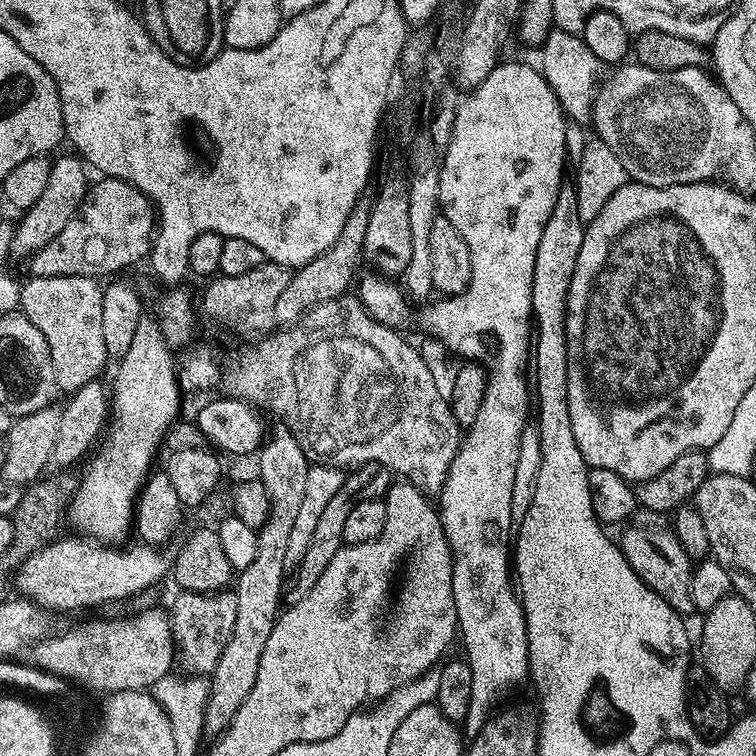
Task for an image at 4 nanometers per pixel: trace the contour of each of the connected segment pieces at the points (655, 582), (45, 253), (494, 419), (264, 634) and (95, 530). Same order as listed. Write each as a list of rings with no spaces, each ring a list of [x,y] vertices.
[[[635,526],[636,528],[625,527],[624,533],[618,536],[618,543],[626,562],[658,594],[665,602],[681,616],[688,618],[696,612],[694,598],[690,592],[690,582],[692,581],[692,569],[694,561],[691,556],[686,554],[682,542],[678,542],[675,532],[667,527],[661,526]]]
[[[113,176],[97,179],[84,195],[82,206],[66,222],[62,234],[54,234],[42,250],[28,257],[26,267],[32,276],[90,276],[101,278],[120,272],[152,251],[158,213],[146,194],[142,194],[128,180]]]
[[[501,62],[476,88],[467,93],[463,101],[459,101],[454,126],[450,134],[448,149],[440,167],[440,212],[462,234],[466,246],[470,250],[470,264],[472,273],[468,289],[457,296],[437,299],[433,308],[424,312],[424,328],[429,337],[435,338],[448,349],[449,353],[463,358],[465,361],[479,364],[488,373],[486,394],[482,398],[482,410],[478,410],[478,418],[474,418],[471,428],[460,441],[460,449],[448,471],[448,477],[438,494],[438,511],[440,524],[444,528],[444,537],[452,548],[452,589],[454,590],[454,610],[456,611],[456,626],[459,639],[464,639],[464,652],[470,666],[470,710],[462,721],[462,728],[469,737],[478,735],[482,726],[488,720],[490,713],[497,707],[496,699],[507,690],[511,684],[529,675],[528,670],[528,623],[524,620],[524,605],[520,602],[517,589],[514,587],[514,568],[510,563],[510,549],[514,544],[514,527],[511,520],[511,495],[513,493],[514,466],[518,466],[518,446],[524,429],[530,420],[530,380],[524,377],[524,367],[530,364],[530,333],[534,328],[532,315],[532,283],[534,282],[534,254],[538,254],[538,238],[542,238],[542,226],[546,226],[546,218],[550,218],[550,210],[554,210],[554,202],[558,198],[560,185],[565,181],[564,176],[564,143],[568,140],[568,132],[564,129],[566,117],[560,108],[559,98],[547,84],[542,72],[528,64],[508,64]]]
[[[283,422],[276,423],[277,425],[271,427],[270,433],[267,435],[262,447],[257,453],[258,458],[258,479],[260,479],[264,486],[266,486],[266,494],[270,494],[270,514],[268,520],[260,529],[258,529],[258,555],[254,558],[254,562],[250,562],[250,566],[246,566],[246,570],[242,570],[238,573],[234,580],[234,591],[236,594],[236,601],[238,602],[238,622],[234,622],[234,634],[230,634],[230,642],[226,642],[226,650],[222,650],[222,658],[218,658],[218,666],[214,666],[214,670],[210,674],[210,683],[208,686],[208,705],[204,711],[204,731],[209,737],[215,738],[220,735],[221,732],[226,730],[226,726],[230,722],[234,714],[238,714],[238,706],[242,706],[242,702],[246,702],[246,694],[250,694],[250,689],[254,687],[254,678],[258,678],[258,662],[262,662],[262,650],[266,650],[266,642],[270,638],[270,630],[274,630],[276,625],[276,618],[282,611],[282,603],[280,604],[280,587],[284,584],[284,571],[289,567],[286,562],[286,549],[288,545],[288,539],[290,539],[290,530],[294,527],[294,521],[298,515],[298,509],[301,506],[302,498],[304,496],[307,475],[311,468],[310,459],[308,460],[303,448],[300,446],[301,441],[295,433],[292,433]]]
[[[151,314],[141,316],[130,350],[126,350],[126,354],[119,357],[117,364],[120,365],[116,368],[116,381],[113,382],[112,388],[110,384],[110,423],[106,428],[108,442],[101,443],[100,453],[98,448],[95,455],[87,461],[88,469],[75,485],[72,499],[66,509],[67,523],[69,520],[80,531],[77,533],[81,537],[91,537],[97,542],[116,546],[127,541],[128,532],[130,536],[133,531],[138,497],[153,471],[152,459],[156,456],[156,447],[161,447],[165,432],[181,415],[182,389],[178,379],[178,364],[177,361],[172,361],[171,351],[173,352],[173,349],[162,334],[159,319]]]

